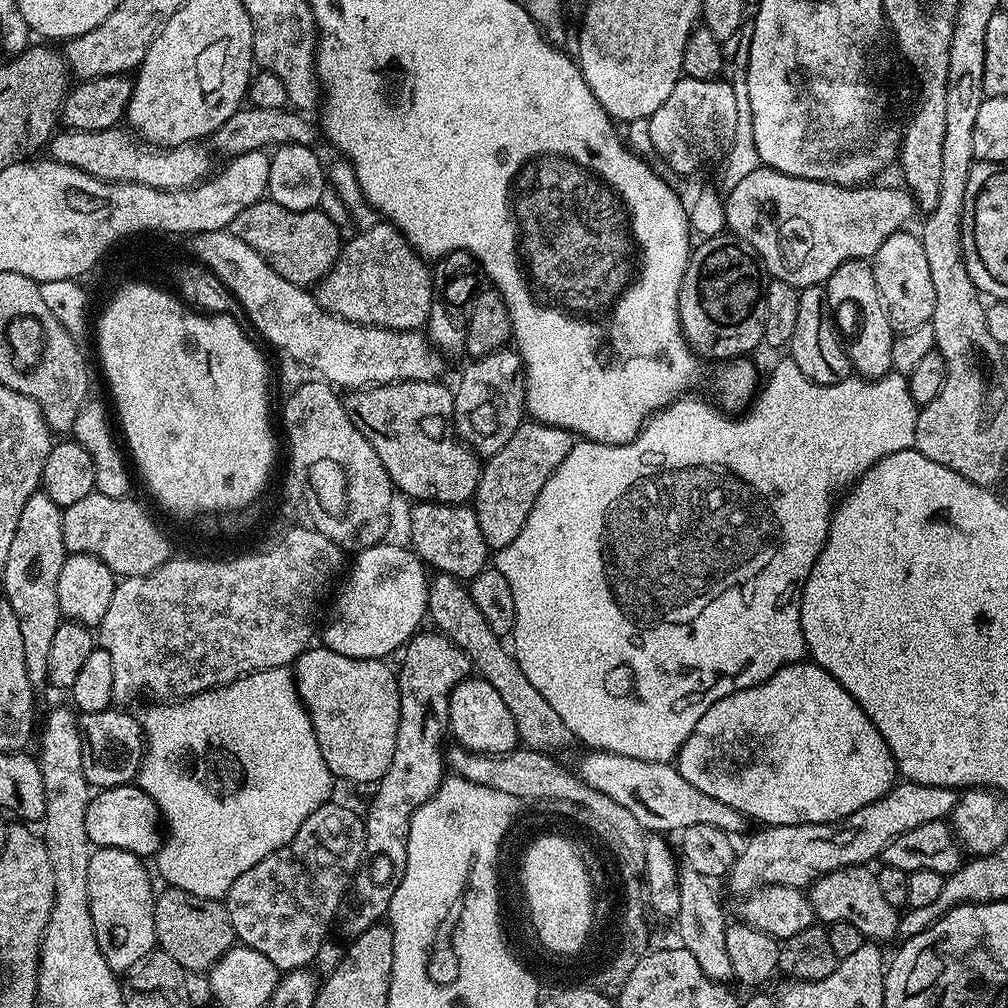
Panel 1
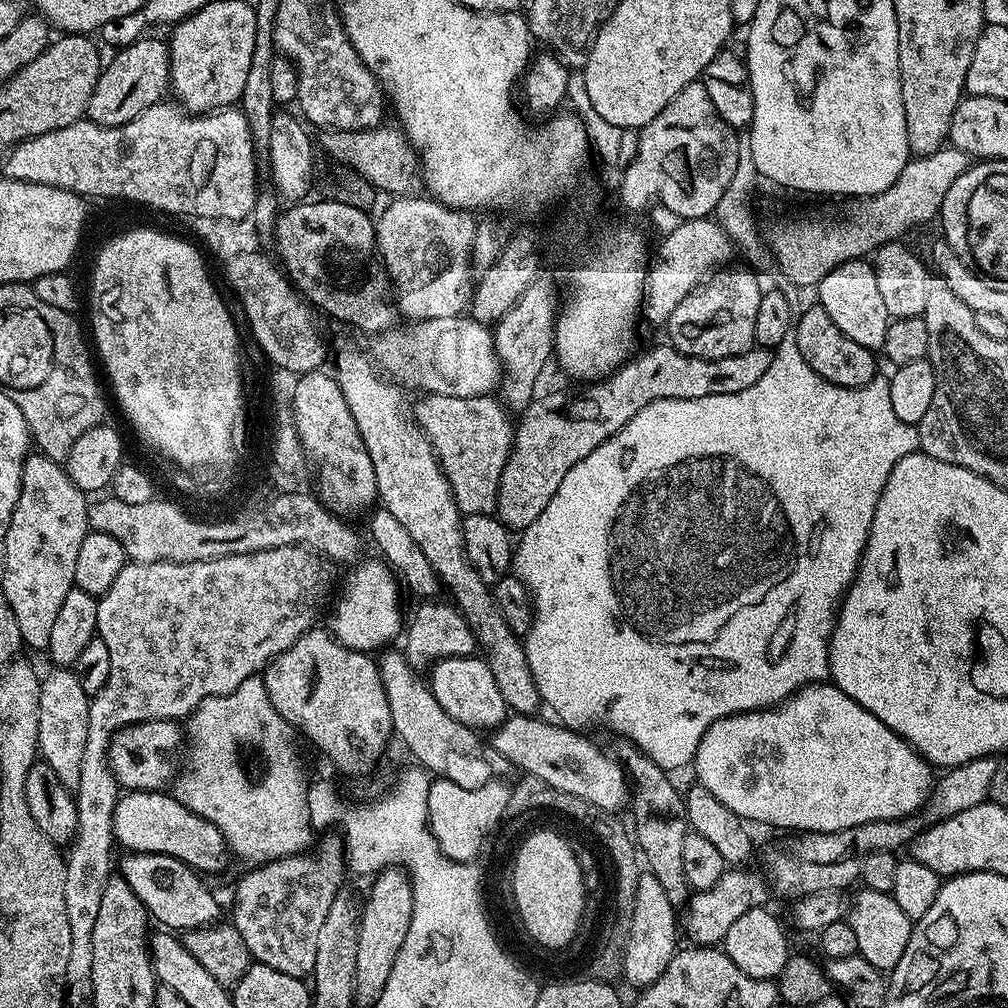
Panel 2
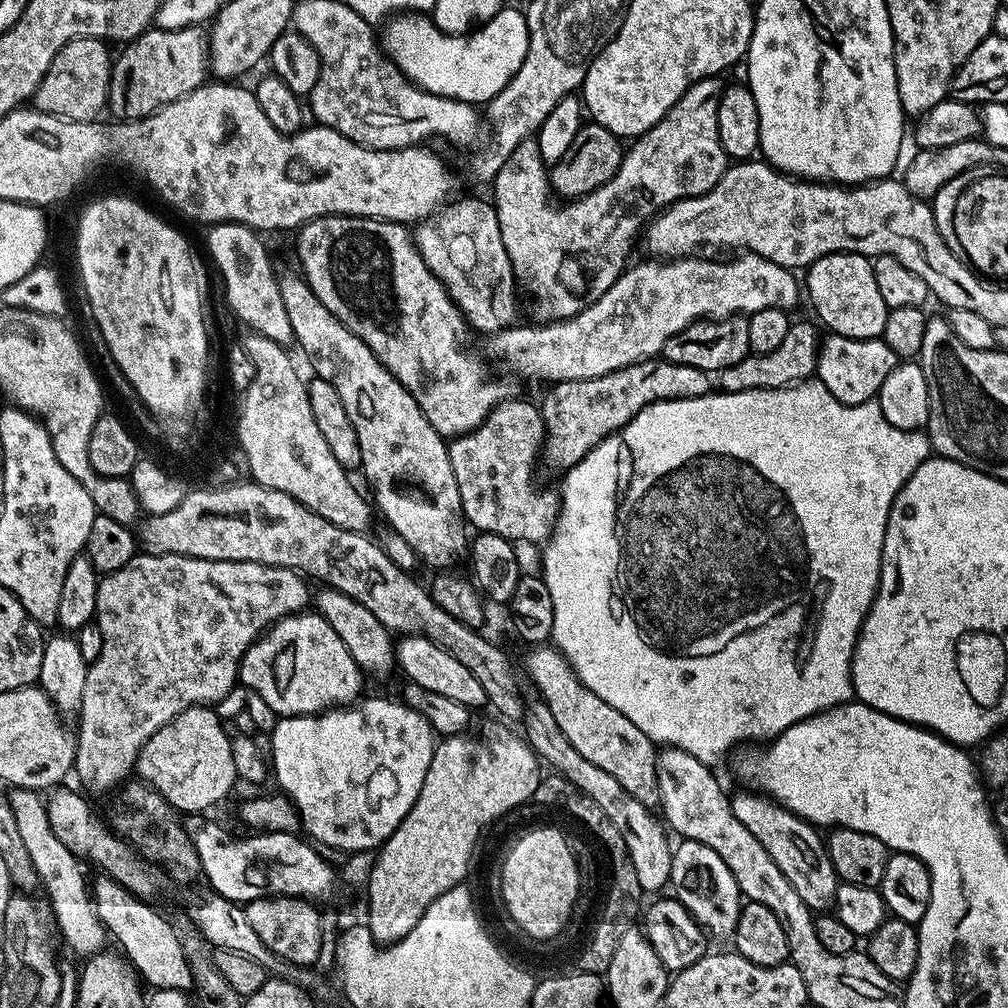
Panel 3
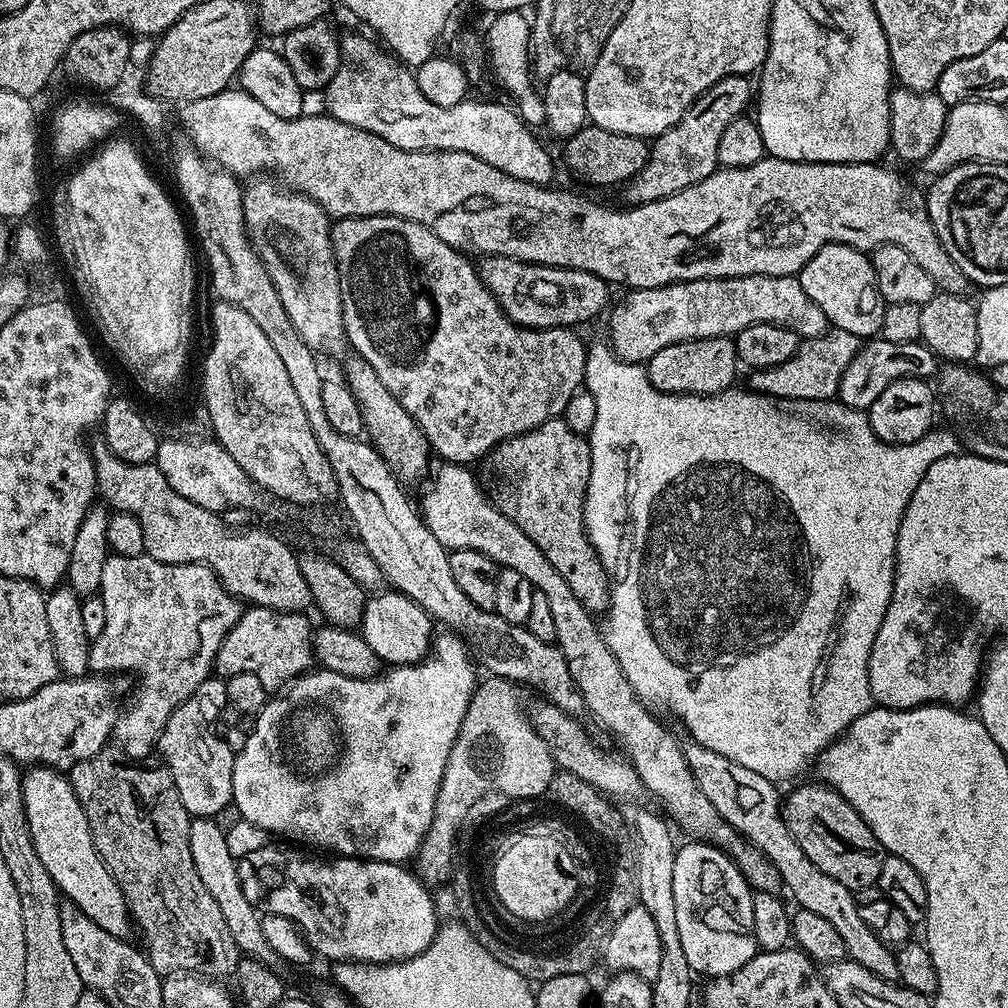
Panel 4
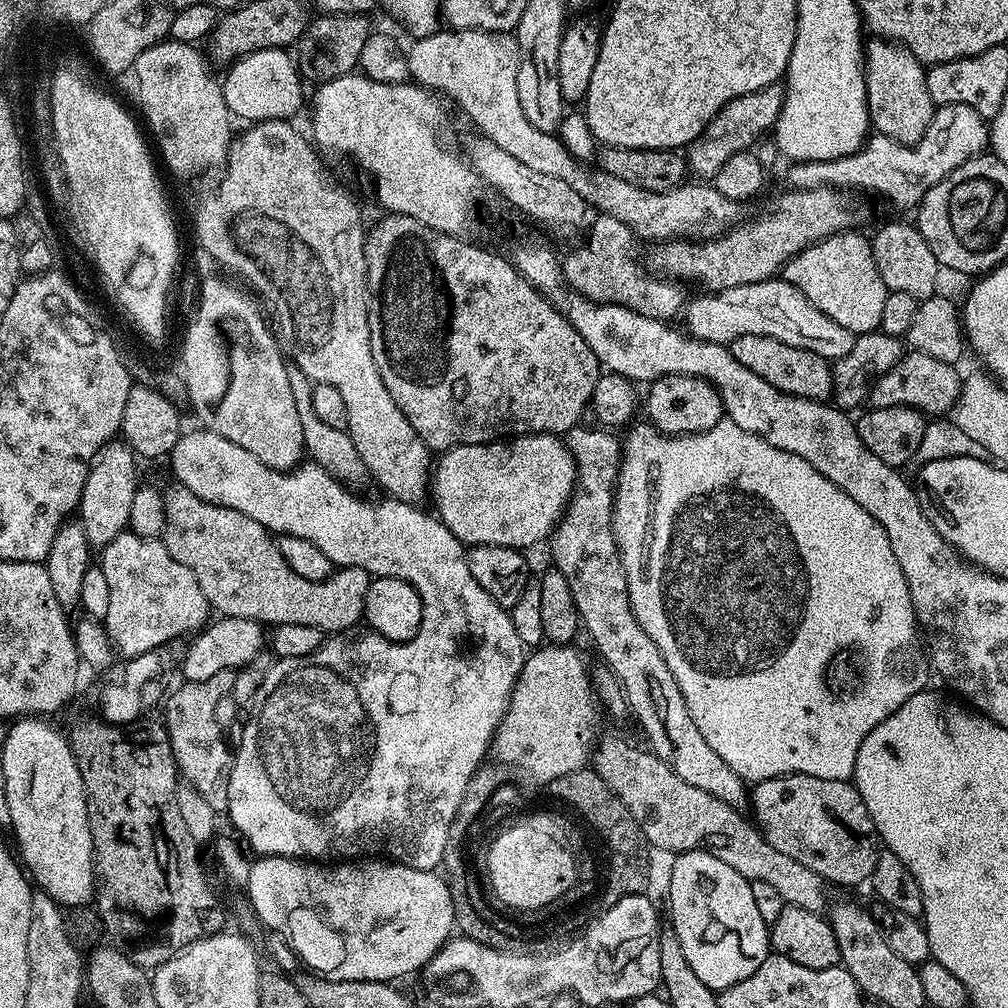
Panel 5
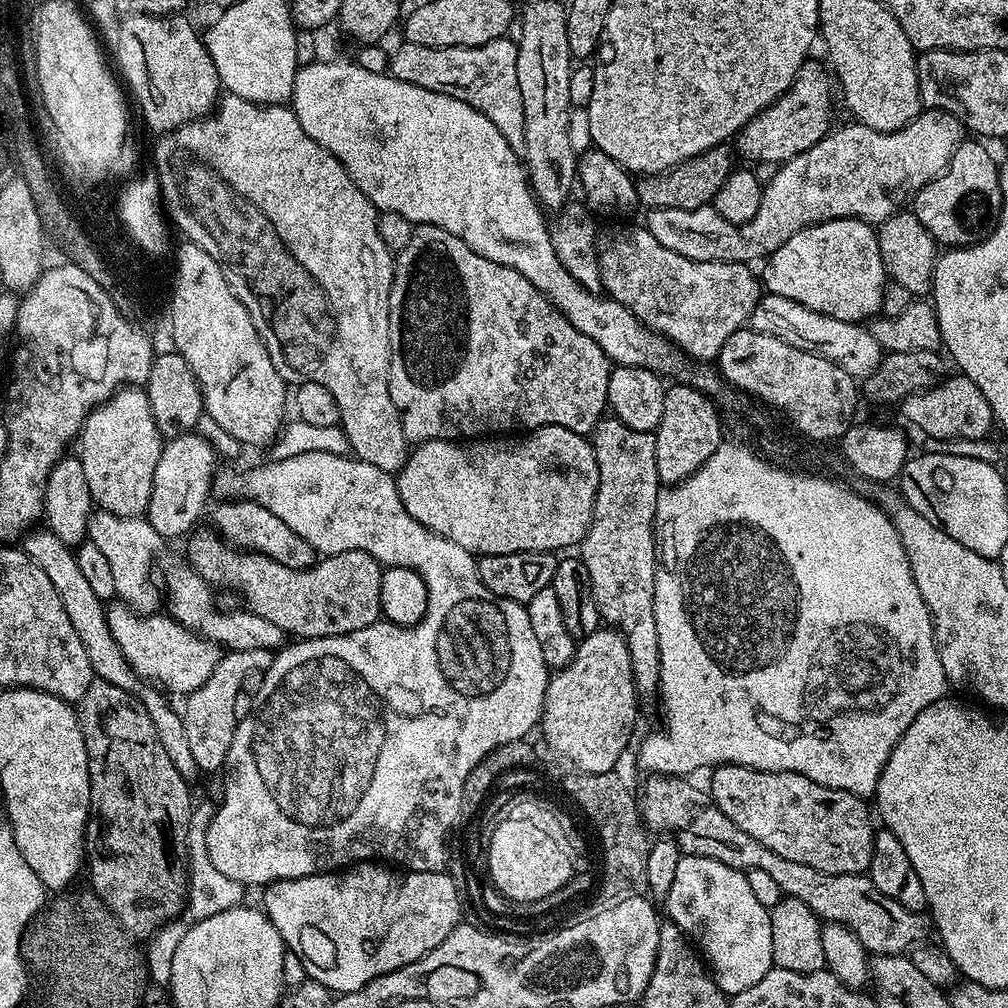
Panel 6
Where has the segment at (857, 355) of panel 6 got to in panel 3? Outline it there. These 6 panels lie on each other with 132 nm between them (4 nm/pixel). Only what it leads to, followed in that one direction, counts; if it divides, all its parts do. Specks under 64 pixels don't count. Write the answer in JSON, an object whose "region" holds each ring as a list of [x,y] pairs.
{"region":[[[745,251],[741,260],[720,260],[724,258],[701,258],[699,255],[685,256],[679,260],[665,260],[660,258],[645,259],[645,264],[636,264],[625,267],[621,276],[616,279],[614,286],[610,286],[610,290],[606,290],[606,294],[602,294],[602,298],[598,298],[598,302],[588,304],[578,314],[574,314],[568,320],[553,320],[551,322],[541,323],[540,328],[520,328],[521,326],[513,326],[504,328],[500,332],[491,333],[487,337],[488,348],[505,364],[508,368],[517,368],[520,372],[525,372],[528,376],[537,376],[540,380],[548,380],[547,382],[555,382],[561,384],[567,380],[585,380],[586,378],[602,378],[602,374],[610,374],[614,370],[622,370],[622,366],[630,366],[634,362],[642,362],[659,357],[663,353],[666,342],[670,342],[670,338],[685,332],[690,325],[696,323],[697,320],[725,320],[728,316],[739,316],[741,314],[751,314],[758,310],[766,310],[767,308],[783,308],[792,310],[799,300],[802,300],[802,284],[795,280],[793,273],[789,269],[778,266],[774,262],[770,262],[766,258],[756,256],[753,252]]]}

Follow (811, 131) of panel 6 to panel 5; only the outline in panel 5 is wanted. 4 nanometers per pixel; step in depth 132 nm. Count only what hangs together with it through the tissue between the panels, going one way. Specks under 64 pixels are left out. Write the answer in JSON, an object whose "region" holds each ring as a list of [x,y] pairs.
{"region":[[[777,82],[766,86],[757,92],[734,98],[716,115],[706,126],[703,136],[692,141],[686,148],[686,164],[693,177],[701,181],[711,181],[712,177],[722,170],[722,162],[734,158],[734,154],[747,152],[753,147],[759,136],[764,136],[776,127],[776,119],[782,110],[782,102],[786,88],[783,83]]]}

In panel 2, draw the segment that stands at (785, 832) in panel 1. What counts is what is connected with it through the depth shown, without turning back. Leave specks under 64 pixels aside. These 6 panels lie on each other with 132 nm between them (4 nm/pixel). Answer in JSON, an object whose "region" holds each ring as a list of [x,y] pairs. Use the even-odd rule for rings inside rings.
{"region":[[[983,756],[949,768],[944,776],[935,781],[932,791],[922,809],[922,815],[905,816],[903,820],[883,820],[866,822],[837,832],[806,832],[791,837],[785,848],[772,848],[764,856],[764,868],[768,871],[768,880],[784,896],[802,897],[814,894],[814,890],[845,890],[860,880],[860,861],[862,854],[870,852],[896,852],[900,847],[911,845],[912,839],[925,825],[937,824],[962,814],[962,810],[971,810],[985,803],[990,797],[990,784],[994,782],[997,761]],[[732,866],[724,871],[722,878],[713,888],[705,892],[693,891],[689,895],[688,903],[682,908],[682,928],[688,931],[693,945],[716,946],[726,938],[726,930],[734,926],[734,921],[742,918],[746,910],[754,910],[767,905],[768,892],[764,889],[764,880],[756,872],[747,872],[744,866]]]}

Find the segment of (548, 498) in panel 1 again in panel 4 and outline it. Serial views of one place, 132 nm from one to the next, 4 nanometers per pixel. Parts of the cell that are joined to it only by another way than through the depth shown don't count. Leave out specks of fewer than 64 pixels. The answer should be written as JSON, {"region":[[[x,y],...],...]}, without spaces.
{"region":[[[607,343],[587,345],[586,370],[584,371],[583,387],[588,388],[592,395],[592,400],[596,403],[596,413],[592,416],[592,433],[587,433],[586,439],[590,446],[590,482],[586,490],[584,499],[584,528],[588,532],[588,540],[592,543],[592,549],[596,552],[596,557],[602,562],[602,566],[608,572],[610,581],[610,603],[606,613],[608,625],[605,623],[602,628],[602,635],[605,643],[614,654],[614,658],[622,666],[626,678],[632,684],[632,689],[637,696],[649,698],[648,696],[665,696],[668,704],[672,708],[680,708],[680,720],[688,727],[688,732],[695,743],[706,746],[722,758],[730,758],[730,762],[738,762],[738,766],[746,766],[746,770],[754,770],[754,774],[762,774],[762,778],[773,782],[788,780],[791,776],[796,776],[819,752],[824,752],[836,739],[843,737],[848,729],[855,724],[856,719],[862,714],[866,714],[868,709],[873,707],[872,691],[868,681],[868,659],[870,650],[874,646],[874,638],[878,634],[878,626],[882,626],[882,618],[888,609],[888,603],[892,597],[892,583],[896,577],[896,539],[900,529],[900,519],[904,517],[906,506],[918,490],[918,483],[922,482],[926,470],[934,466],[947,456],[957,455],[961,451],[962,445],[951,427],[933,426],[928,429],[918,442],[909,444],[887,444],[879,440],[874,434],[874,430],[868,421],[867,411],[858,408],[848,408],[841,404],[839,399],[831,400],[801,400],[798,406],[792,406],[787,412],[787,407],[777,407],[767,397],[763,397],[751,390],[736,392],[729,390],[719,392],[713,396],[676,396],[673,392],[660,392],[650,382],[648,369],[643,363],[631,364],[628,360],[621,360]]]}

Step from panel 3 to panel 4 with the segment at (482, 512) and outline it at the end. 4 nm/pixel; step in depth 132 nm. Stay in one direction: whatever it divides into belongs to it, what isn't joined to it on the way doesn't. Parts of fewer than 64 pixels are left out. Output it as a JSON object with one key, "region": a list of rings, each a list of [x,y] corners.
{"region":[[[553,418],[545,422],[542,426],[538,426],[529,432],[523,432],[518,436],[511,436],[509,440],[504,440],[501,444],[497,444],[490,453],[490,461],[492,460],[492,468],[500,475],[501,492],[494,496],[494,503],[502,514],[506,514],[506,518],[510,518],[520,527],[526,534],[526,538],[534,538],[534,546],[538,546],[538,550],[542,550],[542,554],[546,554],[546,558],[550,558],[550,562],[554,565],[554,570],[558,570],[558,574],[562,574],[562,578],[566,578],[566,582],[570,582],[570,590],[574,590],[574,594],[578,594],[578,598],[582,602],[582,606],[586,606],[586,610],[593,614],[604,614],[608,611],[610,603],[610,581],[608,572],[602,566],[602,562],[596,557],[596,552],[592,549],[592,543],[588,540],[588,532],[584,528],[584,499],[586,498],[586,490],[590,482],[590,446],[587,439],[583,435],[579,436],[570,425],[567,419]]]}

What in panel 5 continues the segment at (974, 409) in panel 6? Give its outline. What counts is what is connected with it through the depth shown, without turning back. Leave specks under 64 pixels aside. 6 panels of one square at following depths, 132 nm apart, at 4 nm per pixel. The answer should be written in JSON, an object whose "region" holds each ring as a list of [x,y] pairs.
{"region":[[[915,350],[905,351],[903,358],[871,385],[867,403],[873,408],[904,404],[907,408],[917,408],[928,418],[947,417],[956,405],[962,383],[961,373],[956,373],[956,370],[956,364],[938,362],[938,358],[930,358],[930,354]]]}

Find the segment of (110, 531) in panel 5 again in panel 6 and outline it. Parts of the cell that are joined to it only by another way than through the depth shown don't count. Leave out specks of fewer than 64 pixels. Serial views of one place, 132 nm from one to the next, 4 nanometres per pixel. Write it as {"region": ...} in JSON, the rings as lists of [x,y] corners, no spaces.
{"region":[[[140,386],[119,388],[86,418],[78,437],[79,444],[78,455],[93,505],[115,516],[144,516],[162,447],[147,391]]]}

